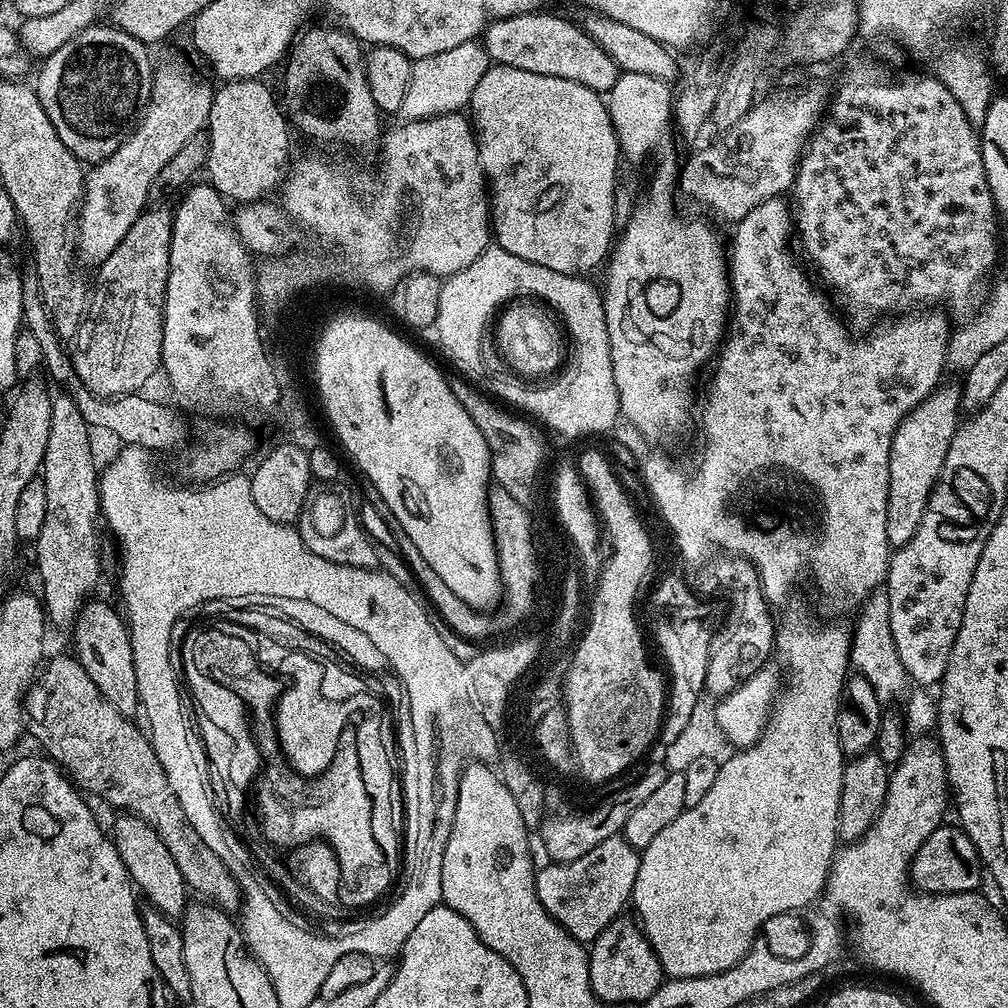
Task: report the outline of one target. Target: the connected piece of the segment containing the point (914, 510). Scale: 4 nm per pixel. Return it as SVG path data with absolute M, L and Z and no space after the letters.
M947 382L941 383L898 426L890 442L890 480L886 498L886 538L889 549L906 546L922 522L930 494L942 474L946 450L962 423L962 392Z

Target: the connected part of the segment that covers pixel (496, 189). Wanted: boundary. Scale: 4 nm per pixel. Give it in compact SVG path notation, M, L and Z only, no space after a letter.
M493 63L486 70L486 74L482 74L478 86L474 86L470 119L476 133L478 154L484 167L484 179L490 193L490 232L495 243L506 252L514 254L516 258L524 258L526 262L536 262L538 266L547 266L549 270L558 270L562 274L575 276L588 274L591 268L599 269L609 255L614 243L614 233L618 228L615 224L614 178L615 171L622 163L620 143L608 113L605 97L573 80L534 74L530 70L518 70L514 66Z

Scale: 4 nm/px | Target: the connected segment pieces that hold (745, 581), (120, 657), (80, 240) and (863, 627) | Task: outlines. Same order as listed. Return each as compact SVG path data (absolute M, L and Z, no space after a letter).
M728 558L715 575L724 583L732 599L732 617L712 633L709 644L709 660L706 666L704 691L713 698L729 696L743 680L748 680L756 671L769 663L776 643L777 625L770 611L767 598L760 585L760 575L755 566L743 558Z
M93 599L85 603L70 635L76 639L75 659L90 674L90 682L98 686L102 698L123 716L135 717L140 708L138 677L134 675L134 654L130 646L127 623L119 611L108 604Z
M168 60L165 64L155 65L152 73L152 97L148 99L148 105L136 123L136 129L129 134L126 142L122 142L122 146L118 146L118 150L114 150L114 154L110 154L110 158L106 158L101 164L91 165L84 181L84 199L80 201L74 229L78 256L83 263L85 260L92 266L99 266L106 258L110 258L110 254L114 254L122 238L126 238L130 226L134 226L140 213L149 207L148 198L153 195L152 183L161 173L162 166L165 166L194 134L206 128L213 93L213 85L208 85L204 80L196 80L195 74L180 60Z
M883 587L875 588L866 603L859 609L856 629L850 632L848 659L859 676L866 678L874 688L881 705L888 706L891 700L900 700L910 689L910 681L898 658L898 646L894 646L894 634L890 634L890 598Z

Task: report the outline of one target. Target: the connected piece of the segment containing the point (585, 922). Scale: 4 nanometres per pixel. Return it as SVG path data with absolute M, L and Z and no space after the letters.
M623 835L606 838L606 842L598 842L590 854L582 854L582 858L574 858L569 864L556 864L541 868L536 873L536 889L538 890L538 902L550 915L559 922L571 936L581 944L591 945L593 940L610 926L610 922L621 915L625 907L629 907L634 890L634 878L638 878L638 866L640 865L640 852L626 842Z

